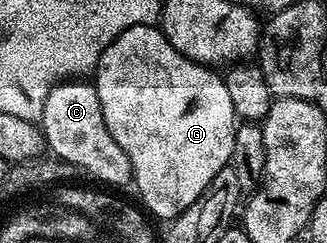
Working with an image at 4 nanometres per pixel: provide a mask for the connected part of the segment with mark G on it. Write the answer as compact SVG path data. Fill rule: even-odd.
M142 23L122 31L108 45L105 53L101 53L99 64L96 65L93 72L97 97L101 97L101 109L105 113L105 125L109 125L109 133L113 133L113 141L117 141L117 145L121 145L121 149L125 149L125 153L129 157L133 172L133 187L139 190L139 195L143 198L144 204L142 203L142 206L152 216L155 214L157 218L164 219L164 221L175 219L185 209L189 209L189 205L193 205L193 201L197 201L197 197L201 197L201 193L205 193L209 181L213 181L213 177L217 177L217 173L221 173L221 169L231 162L237 116L233 109L233 101L229 101L229 89L223 83L223 75L215 71L218 70L202 63L195 63L189 57L182 55L177 49L173 49L173 45L163 36L163 32L158 26Z

